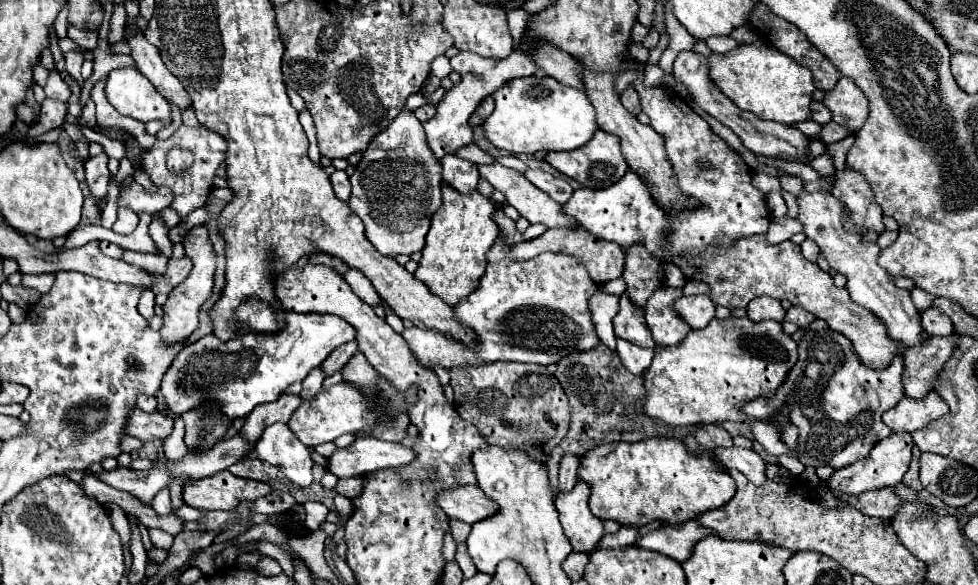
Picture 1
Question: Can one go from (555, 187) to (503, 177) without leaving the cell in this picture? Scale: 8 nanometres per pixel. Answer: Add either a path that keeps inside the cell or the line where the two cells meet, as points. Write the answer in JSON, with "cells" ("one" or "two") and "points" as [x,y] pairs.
{"cells":"two","points":[[523,174],[533,186],[540,188],[543,192],[549,194],[555,202],[563,205]]}

